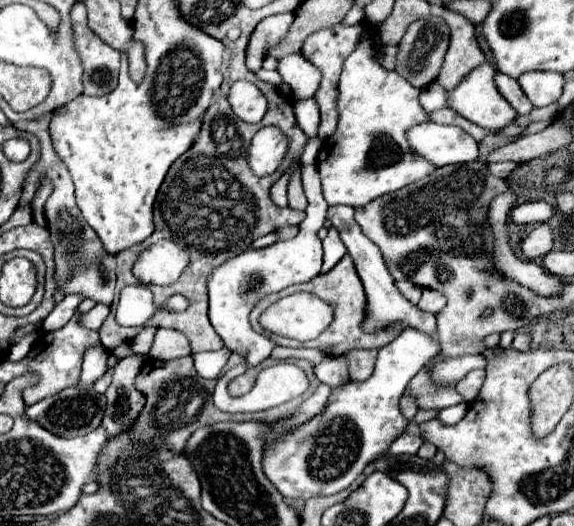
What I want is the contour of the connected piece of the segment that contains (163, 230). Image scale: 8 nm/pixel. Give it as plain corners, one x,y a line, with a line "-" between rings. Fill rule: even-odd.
261,85
263,95
269,101
265,117
251,125
241,119
237,119
225,101
217,101
211,105
205,115
203,115
203,125
199,139
193,143
193,147
183,153
169,169
159,193
157,201
153,207
153,221
155,221
155,233
147,239
147,243
155,243
159,239
171,239
179,243
181,247
187,247
191,251
191,263
183,271
177,283
167,285
167,287
157,287
155,285
155,305
161,305
167,297
181,293
189,299
193,305
193,313
173,313
173,319
165,311
157,311
149,323
157,323
161,327
161,321
169,321
165,327
173,327
181,333
187,335
191,343
191,353
197,351
217,351
223,347
221,337
215,333
215,329
209,323
207,317
207,277
211,271
221,265
223,261
235,257
237,253
245,251
255,239
273,233
275,229
287,227
287,225
299,225
305,219
303,211
293,211
289,207
281,209
273,205
269,199
269,189
271,185
285,173
285,169
291,165
293,155
287,155
285,161
279,165
279,169
273,175
267,177
257,177
251,173
247,161
245,161
245,145
247,141
263,127
273,125
279,127
281,131
291,131
293,145
301,149
307,141
305,133
295,125
293,117
293,103
287,97
279,97
277,89
273,85
-
201,303
203,307
199,307
-
173,321
173,323
171,323

